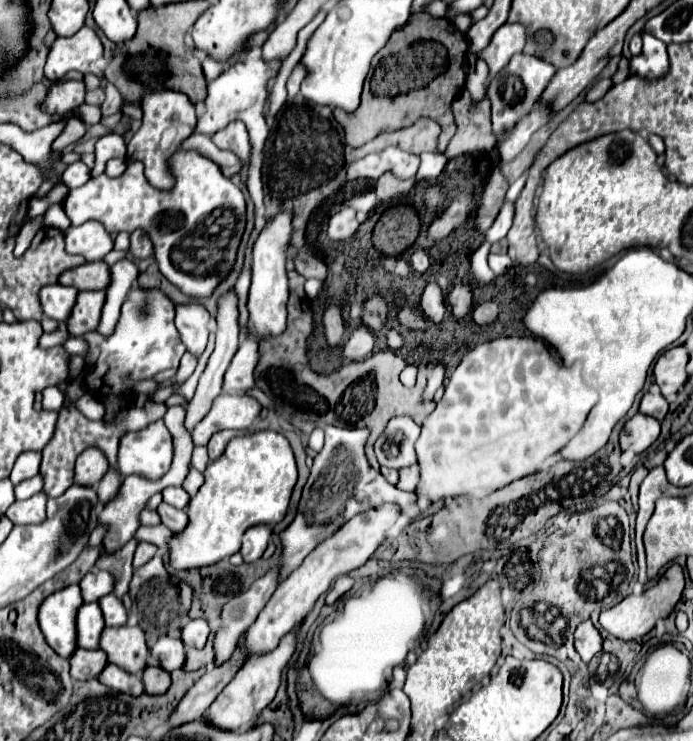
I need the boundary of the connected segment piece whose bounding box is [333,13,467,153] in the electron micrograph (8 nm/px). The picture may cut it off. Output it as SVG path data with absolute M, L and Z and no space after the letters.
M425 13L415 15L405 29L391 35L387 45L371 61L359 109L355 113L345 113L343 109L333 111L345 129L347 143L351 147L361 147L381 133L399 131L415 123L419 117L429 117L441 125L437 151L443 153L455 133L451 103L465 87L465 55L467 41L461 33L451 29L447 19L437 19Z

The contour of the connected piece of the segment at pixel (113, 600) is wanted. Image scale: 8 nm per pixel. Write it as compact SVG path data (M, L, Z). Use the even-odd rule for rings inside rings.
M115 593L105 595L105 597L99 601L99 607L101 607L101 611L103 611L103 617L105 617L105 625L107 625L107 627L125 625L127 619L129 619L127 609L123 607L123 601L121 601Z

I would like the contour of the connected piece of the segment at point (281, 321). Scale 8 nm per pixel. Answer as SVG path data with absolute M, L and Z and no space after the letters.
M279 211L279 215L271 217L257 241L253 243L253 279L249 289L249 333L257 339L263 335L279 335L285 331L287 321L287 299L289 299L289 279L287 279L287 261L293 239L293 211Z

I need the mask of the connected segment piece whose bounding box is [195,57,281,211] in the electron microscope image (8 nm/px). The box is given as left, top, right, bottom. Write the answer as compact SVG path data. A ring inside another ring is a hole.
M253 57L245 63L235 63L229 69L225 69L213 83L209 83L209 95L205 99L207 109L205 109L205 115L199 117L197 129L195 129L197 133L203 133L203 135L215 135L223 127L227 127L227 123L231 123L233 119L239 119L247 125L249 139L251 139L251 164L247 172L246 188L256 211L263 206L265 196L262 173L263 143L267 141L269 127L263 117L263 107L271 93L271 83L277 77L279 67L281 67L281 59L263 61L263 57Z

